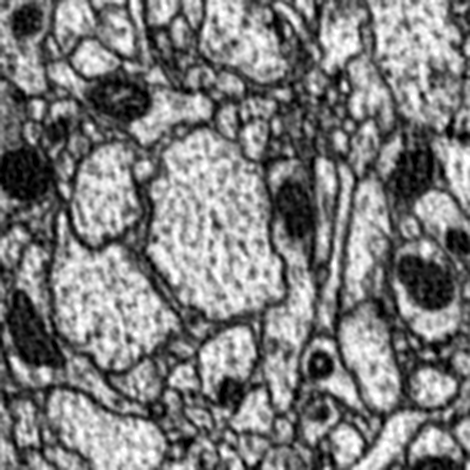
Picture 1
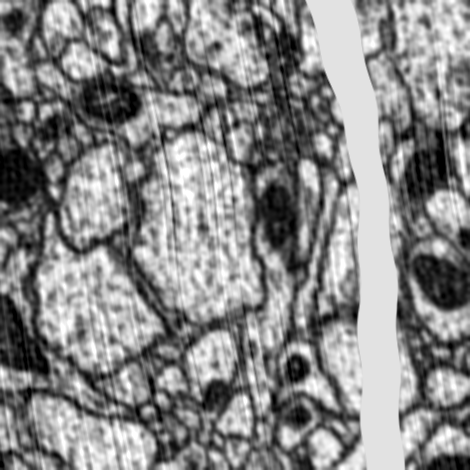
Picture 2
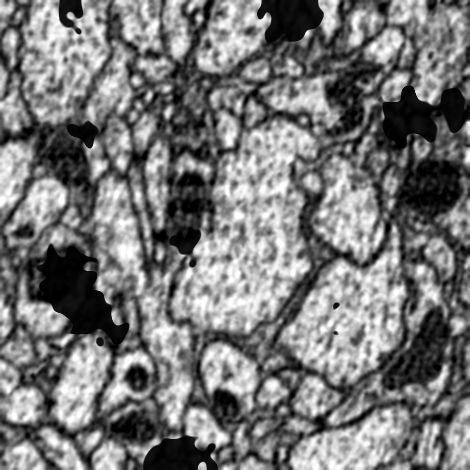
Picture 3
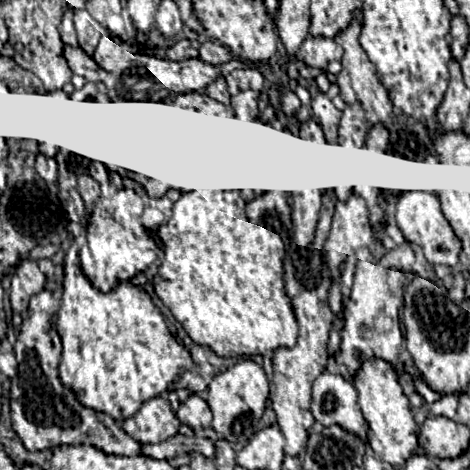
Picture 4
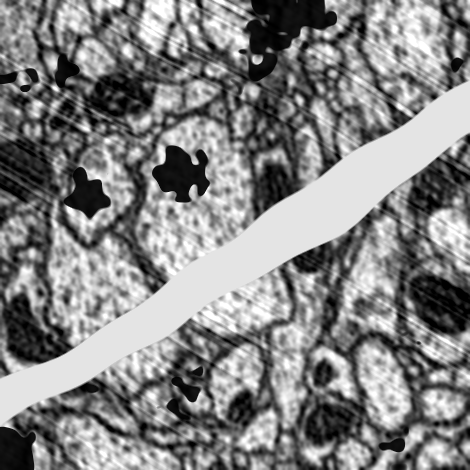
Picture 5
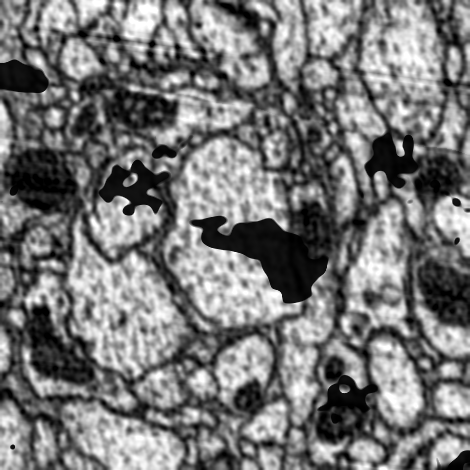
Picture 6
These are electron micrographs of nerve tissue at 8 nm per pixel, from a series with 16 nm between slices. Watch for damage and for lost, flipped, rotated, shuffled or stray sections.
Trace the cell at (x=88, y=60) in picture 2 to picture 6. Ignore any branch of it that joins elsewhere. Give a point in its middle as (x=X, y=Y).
(x=78, y=60)

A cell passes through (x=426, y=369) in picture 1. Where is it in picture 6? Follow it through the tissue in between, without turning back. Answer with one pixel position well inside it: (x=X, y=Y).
(x=459, y=401)

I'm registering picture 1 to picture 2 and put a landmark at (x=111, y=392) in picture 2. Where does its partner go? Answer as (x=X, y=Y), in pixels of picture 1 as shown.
(x=125, y=390)

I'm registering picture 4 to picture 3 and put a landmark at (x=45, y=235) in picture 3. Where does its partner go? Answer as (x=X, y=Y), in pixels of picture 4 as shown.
(x=419, y=253)

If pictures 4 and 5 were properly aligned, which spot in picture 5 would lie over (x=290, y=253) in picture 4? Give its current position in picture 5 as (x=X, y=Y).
(x=261, y=186)

